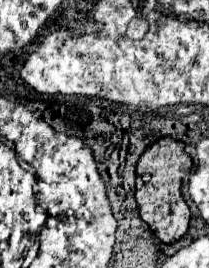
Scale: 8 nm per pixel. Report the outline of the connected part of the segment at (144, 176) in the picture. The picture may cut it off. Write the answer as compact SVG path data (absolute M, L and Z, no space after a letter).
M158 138L150 144L138 160L136 166L136 202L140 218L150 226L150 230L166 244L180 240L188 232L190 208L186 206L180 184L182 176L189 174L193 167L192 158L186 154L184 144L174 138Z

